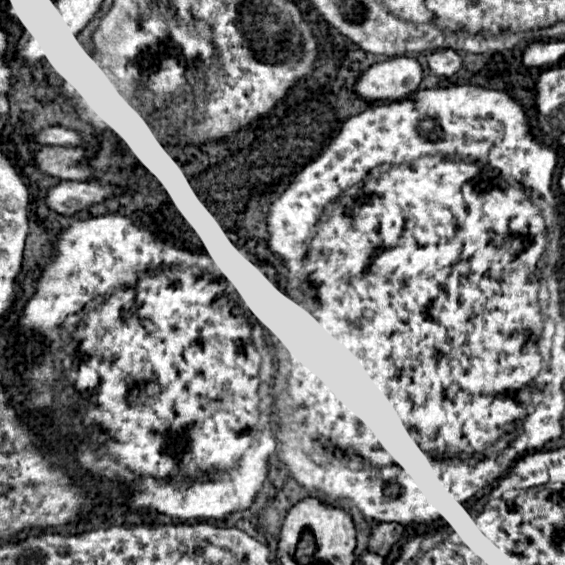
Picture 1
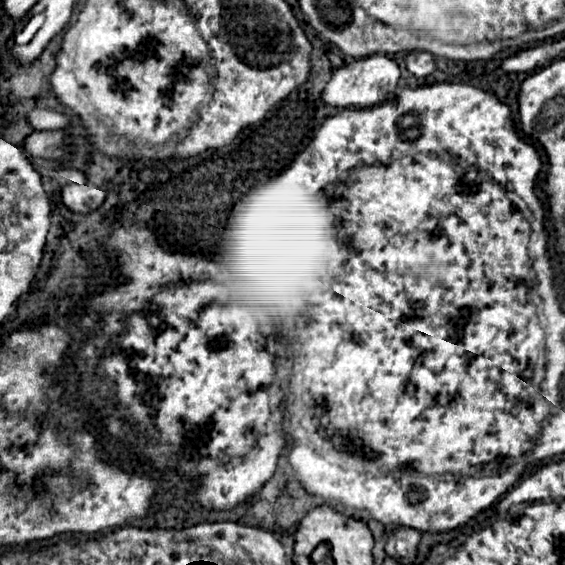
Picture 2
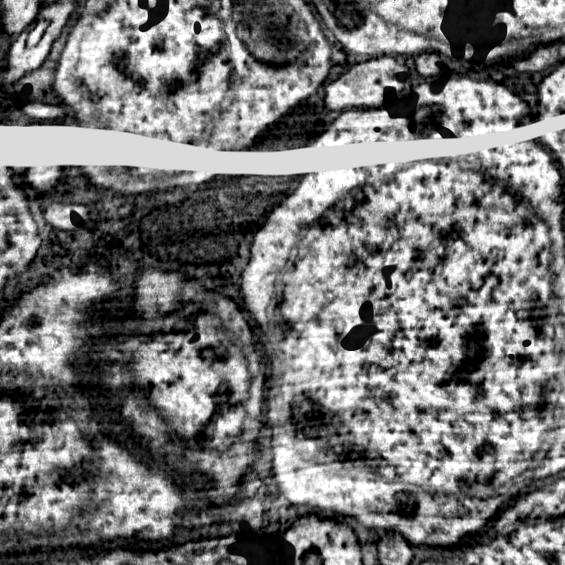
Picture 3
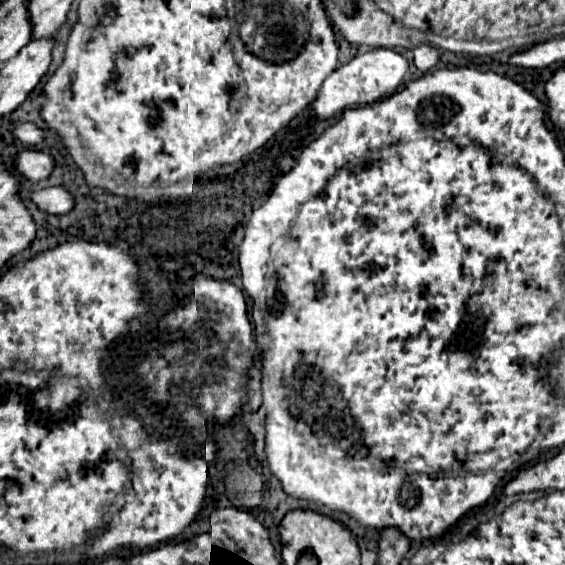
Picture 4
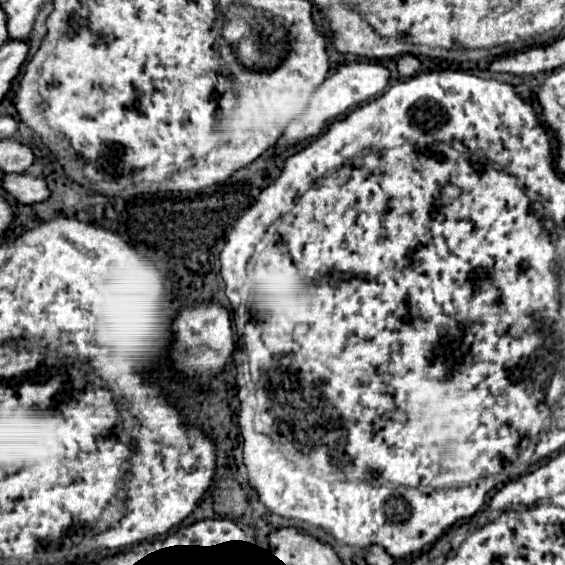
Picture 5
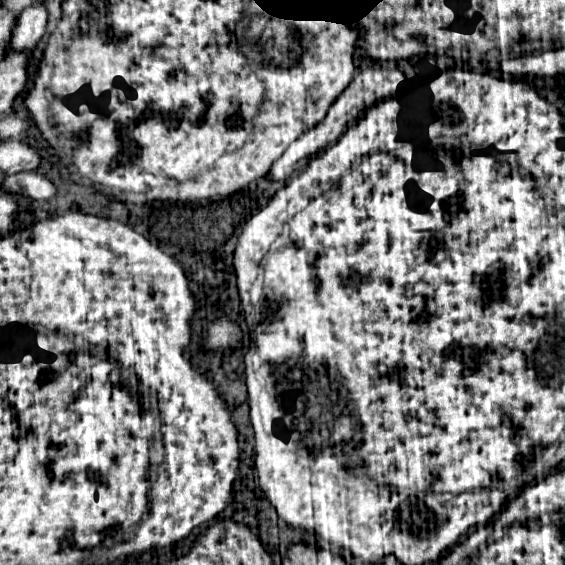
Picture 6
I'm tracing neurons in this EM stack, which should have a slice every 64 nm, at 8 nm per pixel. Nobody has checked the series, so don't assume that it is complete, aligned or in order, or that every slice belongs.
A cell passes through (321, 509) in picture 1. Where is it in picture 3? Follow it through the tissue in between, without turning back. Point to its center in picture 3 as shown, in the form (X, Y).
(337, 544)

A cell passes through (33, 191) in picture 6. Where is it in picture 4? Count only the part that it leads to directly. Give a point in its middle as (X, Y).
(55, 201)

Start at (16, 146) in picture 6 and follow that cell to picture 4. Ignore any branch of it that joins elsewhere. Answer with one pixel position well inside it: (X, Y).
(31, 163)

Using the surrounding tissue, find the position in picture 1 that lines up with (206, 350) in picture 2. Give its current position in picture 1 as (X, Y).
(187, 351)

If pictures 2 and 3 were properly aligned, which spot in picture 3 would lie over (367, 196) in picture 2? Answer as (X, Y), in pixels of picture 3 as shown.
(378, 217)

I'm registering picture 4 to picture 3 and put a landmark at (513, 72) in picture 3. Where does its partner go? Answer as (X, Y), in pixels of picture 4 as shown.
(513, 69)

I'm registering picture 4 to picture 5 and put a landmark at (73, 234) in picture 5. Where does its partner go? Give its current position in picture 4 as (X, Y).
(89, 244)

